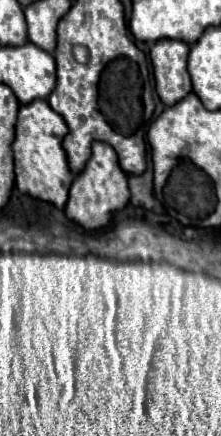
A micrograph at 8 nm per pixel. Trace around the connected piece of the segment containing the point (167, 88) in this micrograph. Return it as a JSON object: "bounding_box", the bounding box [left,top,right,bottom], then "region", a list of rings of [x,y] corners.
{"bounding_box":[151,39,191,105],"region":[[[161,39],[151,51],[155,91],[165,105],[175,105],[191,93],[191,79],[187,70],[189,45],[183,41]]]}

